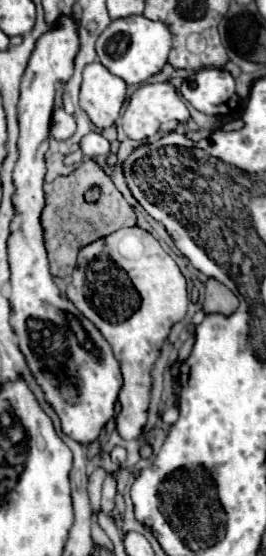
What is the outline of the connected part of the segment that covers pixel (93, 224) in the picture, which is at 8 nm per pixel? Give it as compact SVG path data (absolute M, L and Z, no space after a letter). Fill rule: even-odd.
M85 160L75 172L67 176L59 176L53 182L47 182L43 186L43 192L45 192L45 208L41 212L41 226L45 230L45 248L49 254L53 276L61 276L61 278L71 276L77 264L77 252L83 246L103 236L109 236L119 228L137 226L137 216L133 208L115 188L109 174L93 160ZM93 186L101 190L101 196L97 202L87 202L83 196Z

